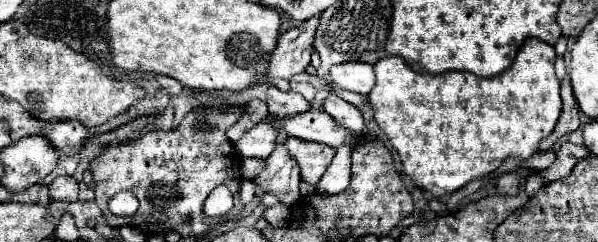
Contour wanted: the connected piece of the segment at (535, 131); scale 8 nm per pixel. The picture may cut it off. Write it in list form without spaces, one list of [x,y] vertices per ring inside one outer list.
[[[535,38],[523,44],[515,64],[509,70],[493,78],[481,78],[469,72],[419,74],[399,56],[381,58],[375,64],[377,84],[367,98],[377,126],[385,132],[403,162],[403,172],[419,188],[431,192],[433,196],[443,196],[463,188],[475,178],[495,172],[507,156],[531,158],[537,152],[537,144],[553,132],[561,114],[555,58],[557,54],[553,46]]]

